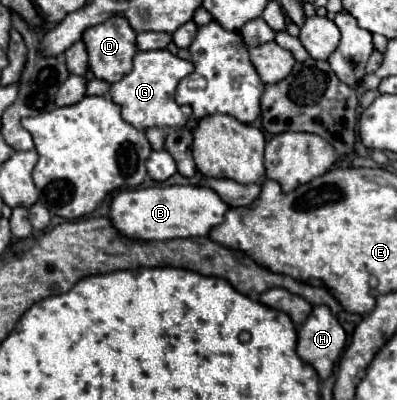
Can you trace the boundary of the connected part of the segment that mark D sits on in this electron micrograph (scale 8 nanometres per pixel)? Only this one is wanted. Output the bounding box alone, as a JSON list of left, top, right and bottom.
[82,16,138,84]

